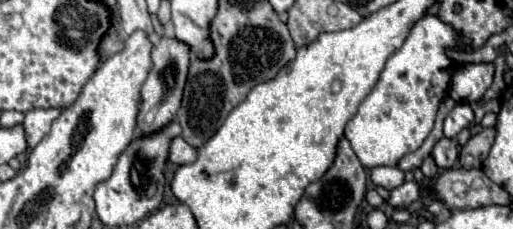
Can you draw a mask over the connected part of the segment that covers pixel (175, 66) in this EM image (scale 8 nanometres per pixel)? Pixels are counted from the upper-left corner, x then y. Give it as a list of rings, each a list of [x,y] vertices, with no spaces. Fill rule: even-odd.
[[[160,38],[152,50],[152,62],[154,62],[154,66],[142,84],[142,106],[138,112],[138,128],[144,134],[156,132],[156,130],[164,128],[164,124],[168,124],[176,118],[176,112],[178,112],[180,100],[182,100],[182,90],[186,84],[190,52],[178,40]]]

